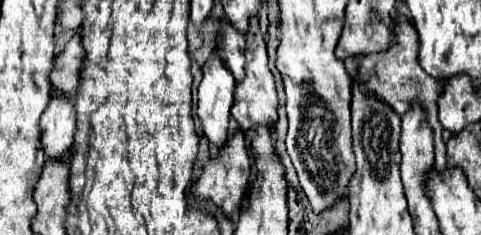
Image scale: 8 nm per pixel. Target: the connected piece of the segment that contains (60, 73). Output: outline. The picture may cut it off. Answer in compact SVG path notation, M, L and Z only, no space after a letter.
M76 32L72 40L66 44L66 48L56 58L56 68L50 74L52 86L62 88L62 92L76 92L84 58L86 54L82 46L82 36L80 32Z

